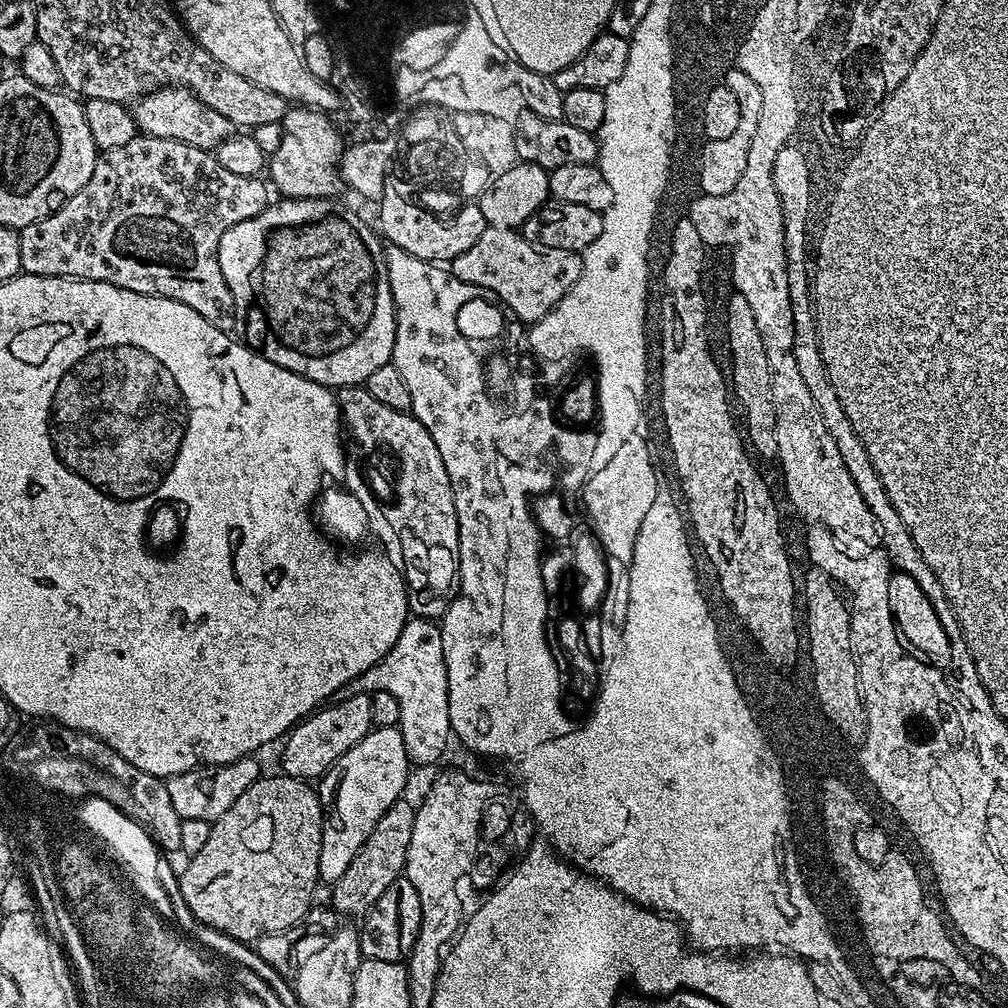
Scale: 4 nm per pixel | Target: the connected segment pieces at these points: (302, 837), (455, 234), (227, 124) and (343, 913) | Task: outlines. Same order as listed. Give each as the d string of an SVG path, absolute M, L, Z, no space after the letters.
M283 774L275 775L261 775L260 779L254 782L254 786L250 786L250 790L246 790L238 797L238 802L234 802L234 806L230 806L230 810L226 810L226 814L222 814L222 818L211 821L212 829L210 830L210 839L207 840L206 846L202 846L202 850L198 850L198 854L190 857L187 861L188 865L184 868L184 873L182 870L178 876L182 897L185 898L186 906L192 911L193 918L201 925L224 932L230 938L241 942L255 942L260 936L273 935L276 932L288 932L294 929L292 927L305 919L308 909L313 905L314 897L312 895L315 894L316 884L318 885L320 880L320 875L318 874L318 853L322 851L324 811L320 805L319 791L309 781L299 780L293 776Z
M389 186L378 201L378 208L380 208L379 235L388 244L406 250L406 254L414 254L414 258L433 262L451 262L456 256L474 245L482 232L489 227L479 203L464 202L462 204L464 205L449 220L443 220L442 217L427 212L422 205L407 200L402 193L395 192L395 187Z
M165 86L155 92L143 95L135 101L132 116L136 120L137 129L143 135L177 140L190 146L215 150L220 143L233 135L234 126L230 118L218 114L218 110L210 110L206 102L199 100L188 88Z
M401 798L378 818L378 826L362 842L362 850L354 854L354 862L346 866L346 874L338 878L336 883L331 885L330 904L341 917L358 916L364 918L368 915L378 898L382 896L390 884L402 876L404 863L406 862L406 850L410 850L410 837L414 834L414 818L416 817L417 805L411 804L408 798Z

